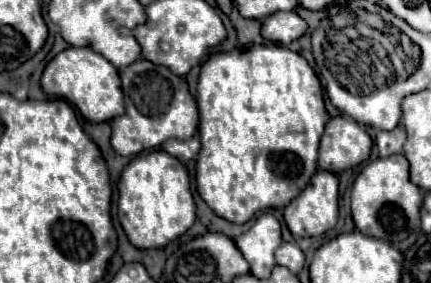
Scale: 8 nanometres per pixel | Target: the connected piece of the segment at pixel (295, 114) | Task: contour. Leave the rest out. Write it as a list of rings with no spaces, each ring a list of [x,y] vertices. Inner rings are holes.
[[[283,45],[235,47],[229,53],[211,55],[199,73],[199,139],[197,191],[201,199],[223,219],[247,223],[263,209],[285,207],[317,171],[317,151],[323,129],[329,121],[321,83],[311,65],[295,51]]]

